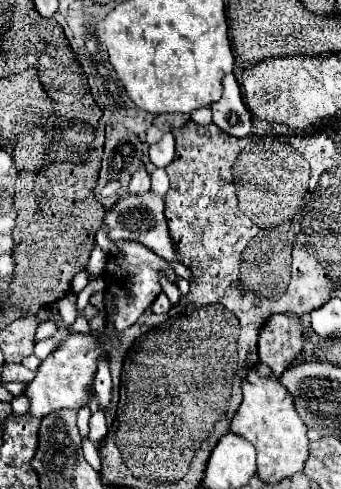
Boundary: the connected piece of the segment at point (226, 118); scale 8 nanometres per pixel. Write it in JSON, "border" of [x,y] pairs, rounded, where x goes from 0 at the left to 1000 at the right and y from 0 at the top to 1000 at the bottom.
{"border":[[[686,151],[657,155],[651,164],[657,188],[651,200],[628,213],[616,213],[616,225],[628,233],[628,254],[645,258],[657,270],[692,282],[721,282],[739,270],[739,237],[710,204],[704,176],[686,160]]]}

